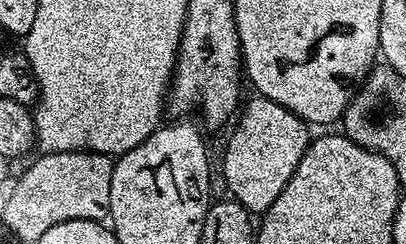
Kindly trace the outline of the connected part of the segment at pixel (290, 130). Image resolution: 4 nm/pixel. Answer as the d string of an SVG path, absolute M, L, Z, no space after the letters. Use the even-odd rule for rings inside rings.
M254 96L243 105L235 124L222 158L227 193L249 212L262 214L278 198L297 169L310 143L310 128L292 111L261 96Z

